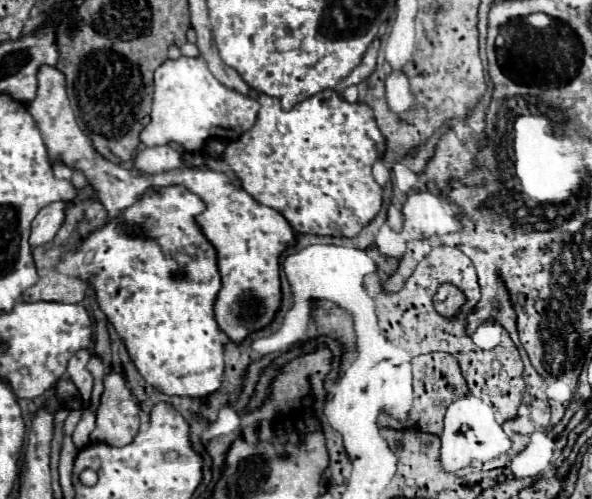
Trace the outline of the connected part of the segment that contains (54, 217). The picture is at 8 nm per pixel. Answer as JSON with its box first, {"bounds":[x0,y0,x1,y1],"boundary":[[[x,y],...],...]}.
{"bounds":[31,202,69,246],"boundary":[[[53,202],[51,206],[45,206],[35,222],[33,222],[33,230],[31,230],[31,246],[39,246],[39,244],[45,244],[45,242],[51,242],[53,236],[57,234],[59,226],[63,224],[63,218],[65,218],[65,208],[69,204],[65,202]]]}

